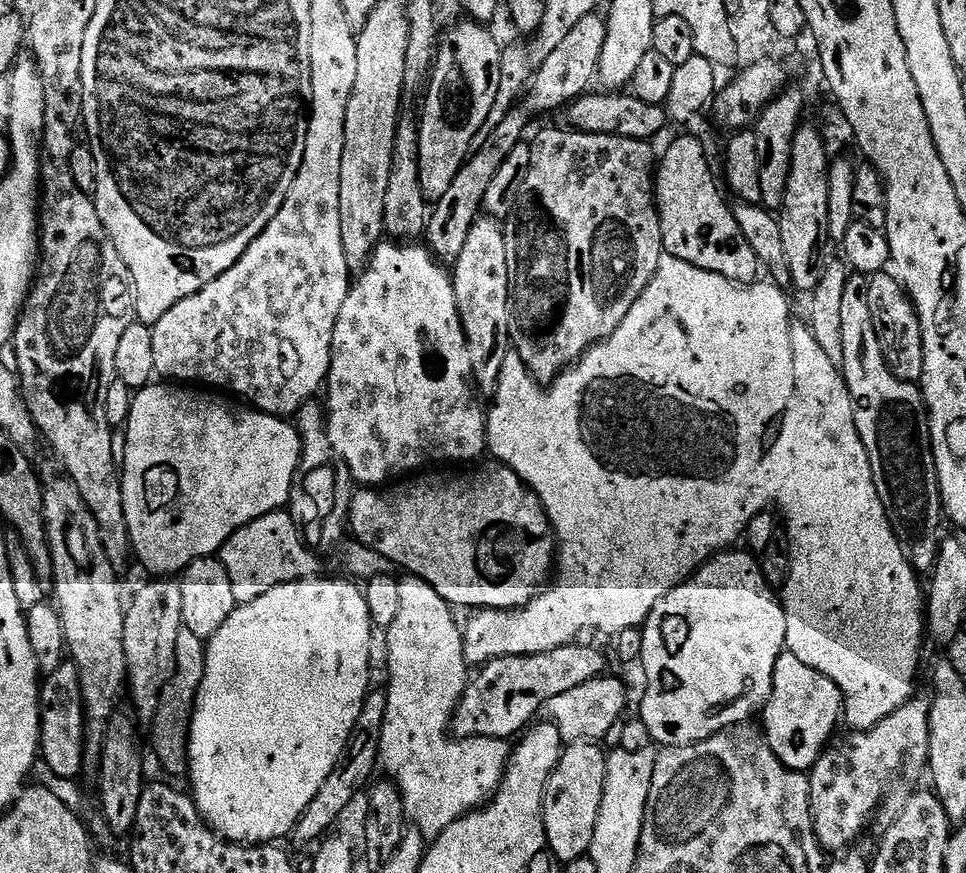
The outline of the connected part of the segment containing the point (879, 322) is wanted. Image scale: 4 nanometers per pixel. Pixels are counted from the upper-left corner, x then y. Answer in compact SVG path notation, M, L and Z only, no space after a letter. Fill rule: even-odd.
M891 271L877 272L868 281L868 300L872 303L872 317L874 318L871 331L878 334L878 344L882 345L882 354L887 359L890 371L896 376L916 376L923 381L924 339L920 328L920 315L916 313L916 306L905 292L903 284L892 275Z

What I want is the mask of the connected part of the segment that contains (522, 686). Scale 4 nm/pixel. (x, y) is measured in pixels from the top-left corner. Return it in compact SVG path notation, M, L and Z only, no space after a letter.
M573 642L564 644L561 648L552 648L542 654L533 656L503 656L497 660L490 660L479 669L480 672L471 677L468 687L464 689L460 700L456 703L456 709L450 716L452 732L457 741L477 738L491 738L494 740L508 740L515 732L521 733L532 721L532 714L536 710L536 700L547 702L558 698L558 694L566 694L578 686L582 686L591 680L599 680L605 675L608 668L608 660L596 648L588 644Z

